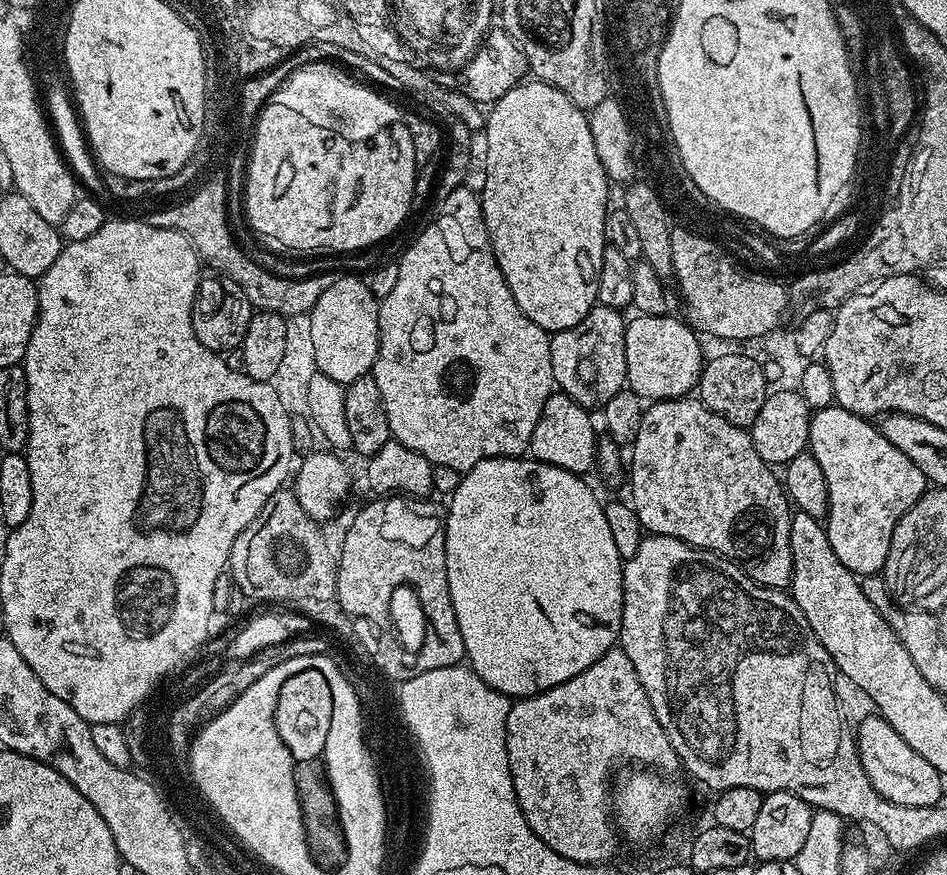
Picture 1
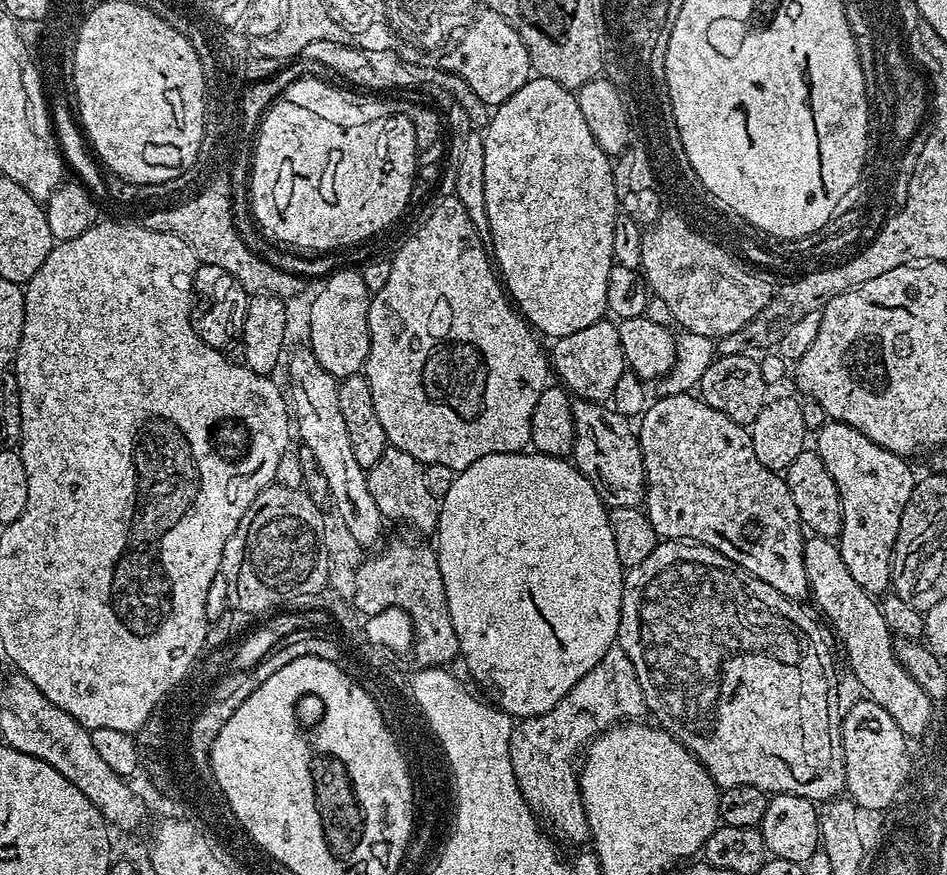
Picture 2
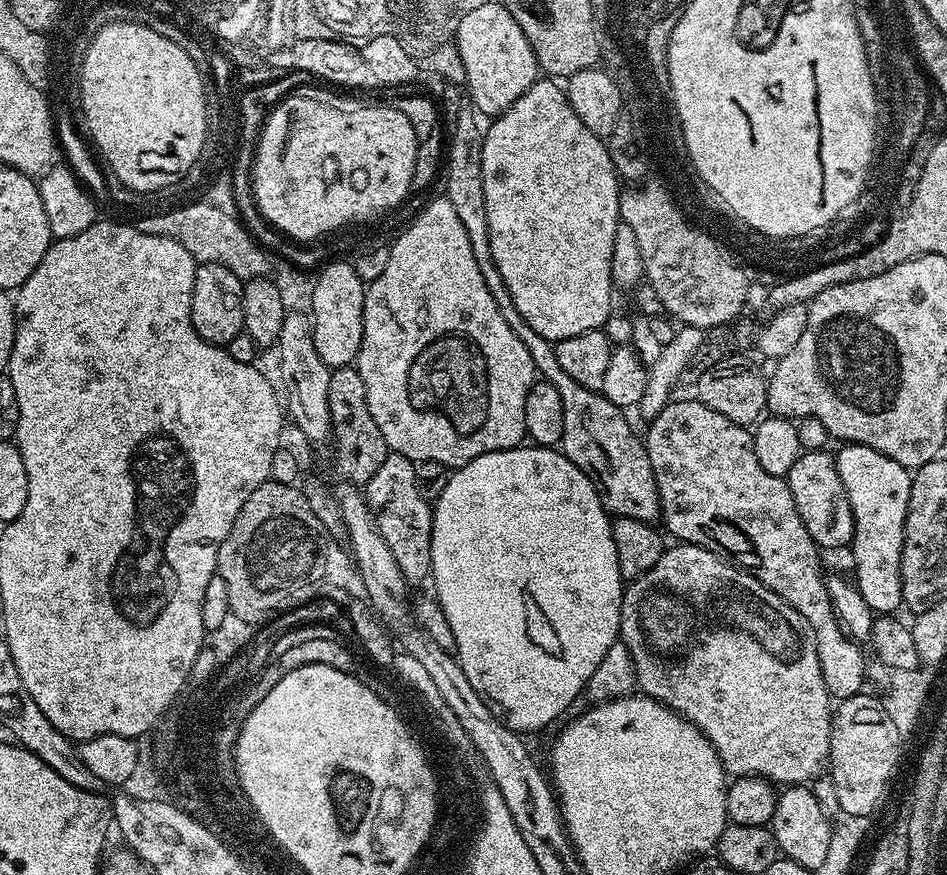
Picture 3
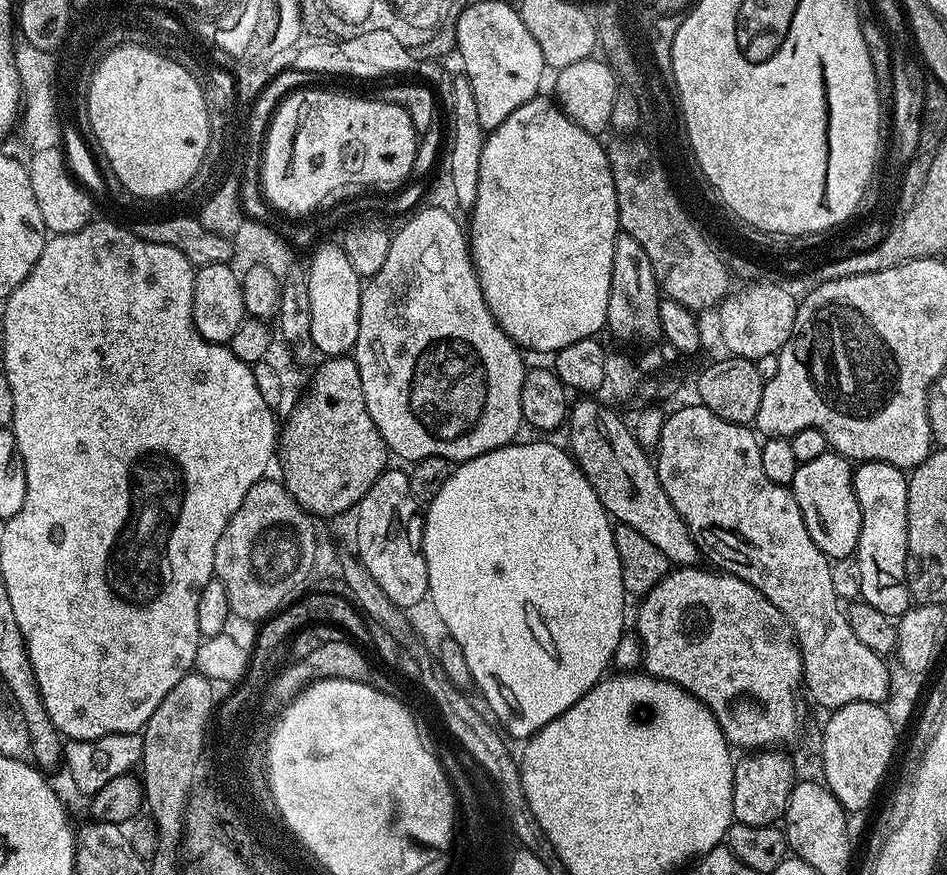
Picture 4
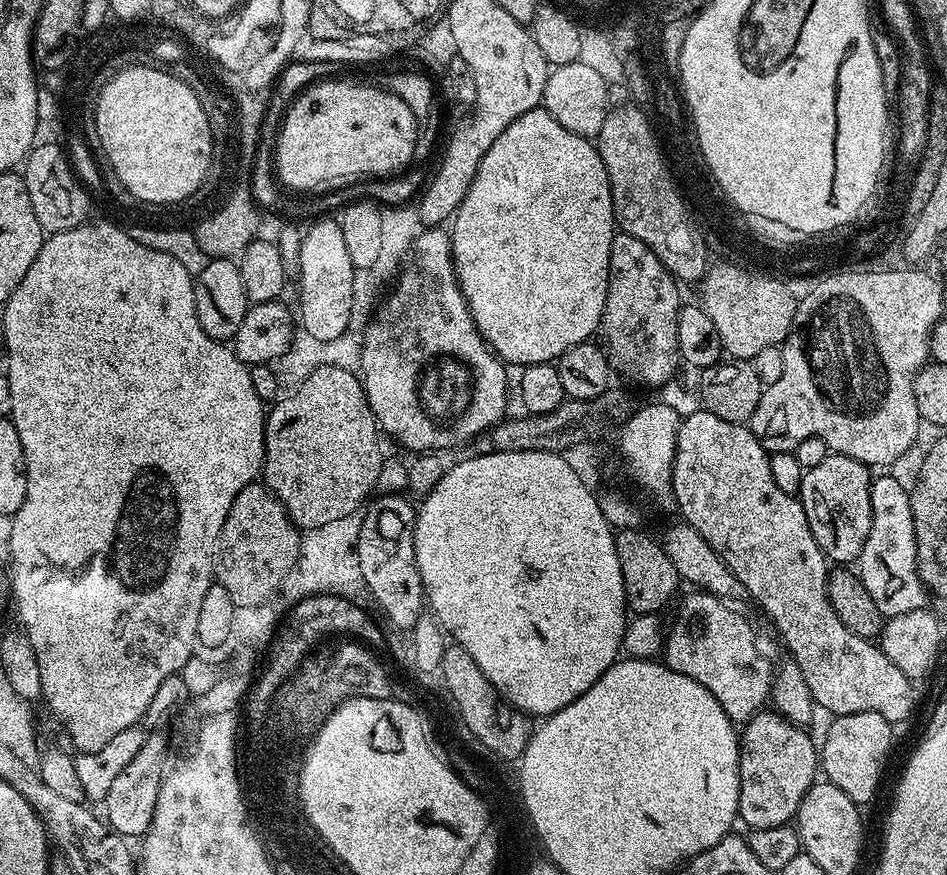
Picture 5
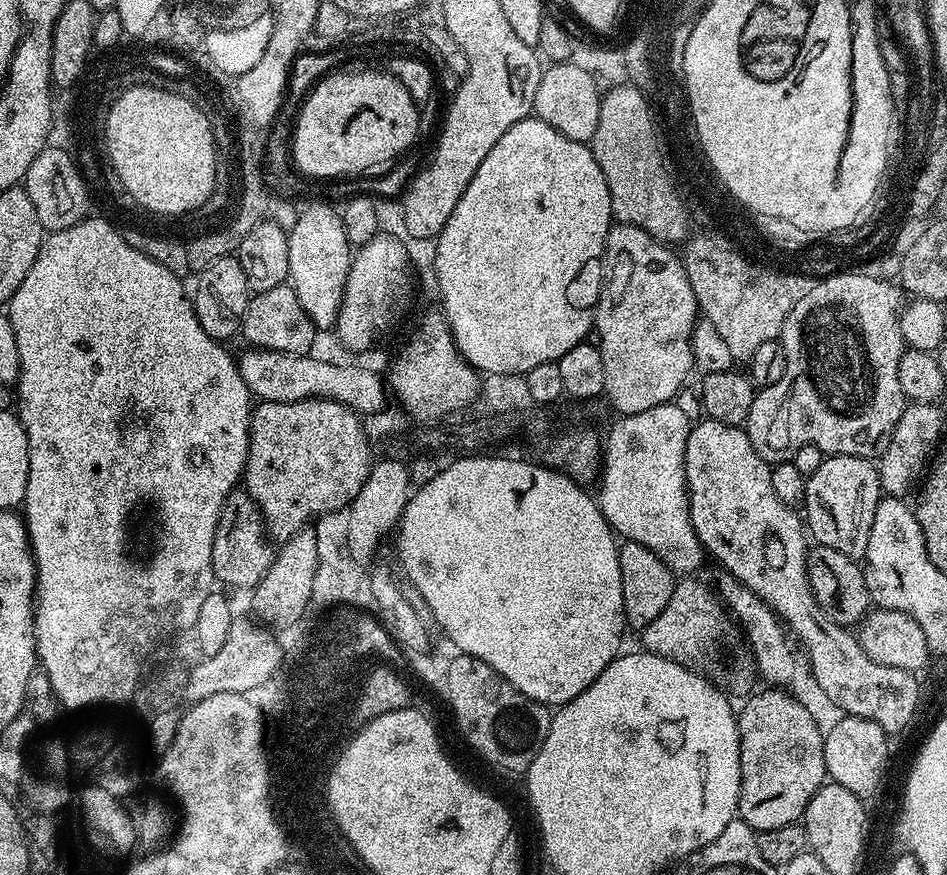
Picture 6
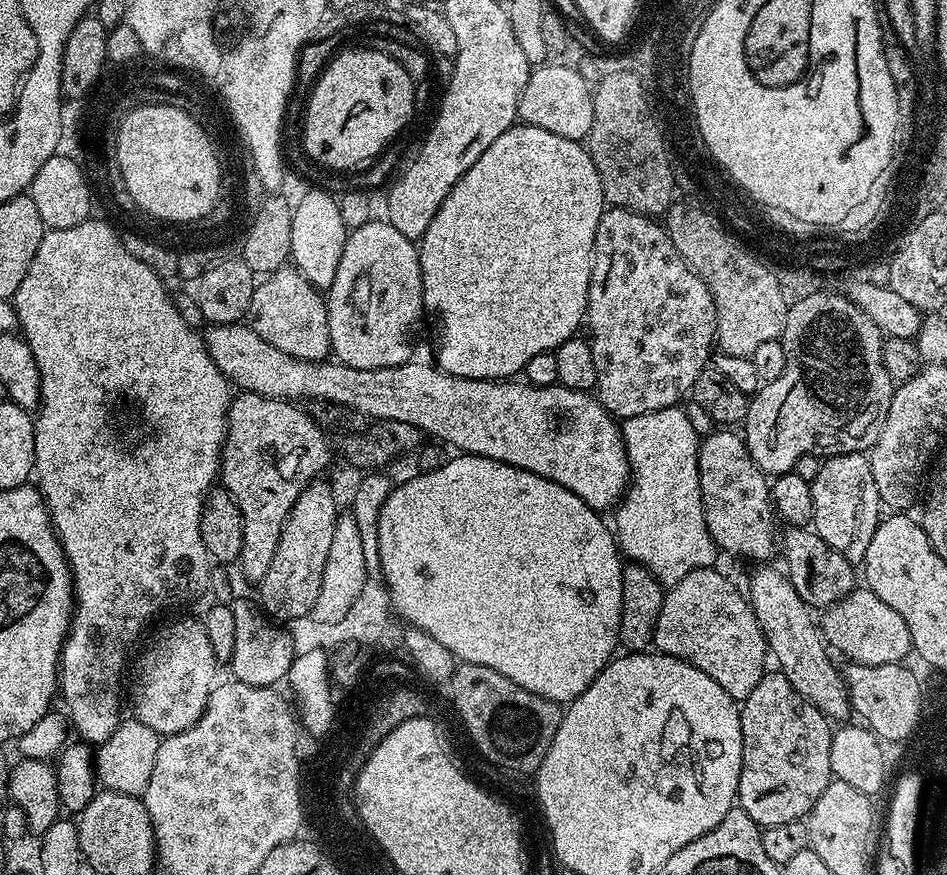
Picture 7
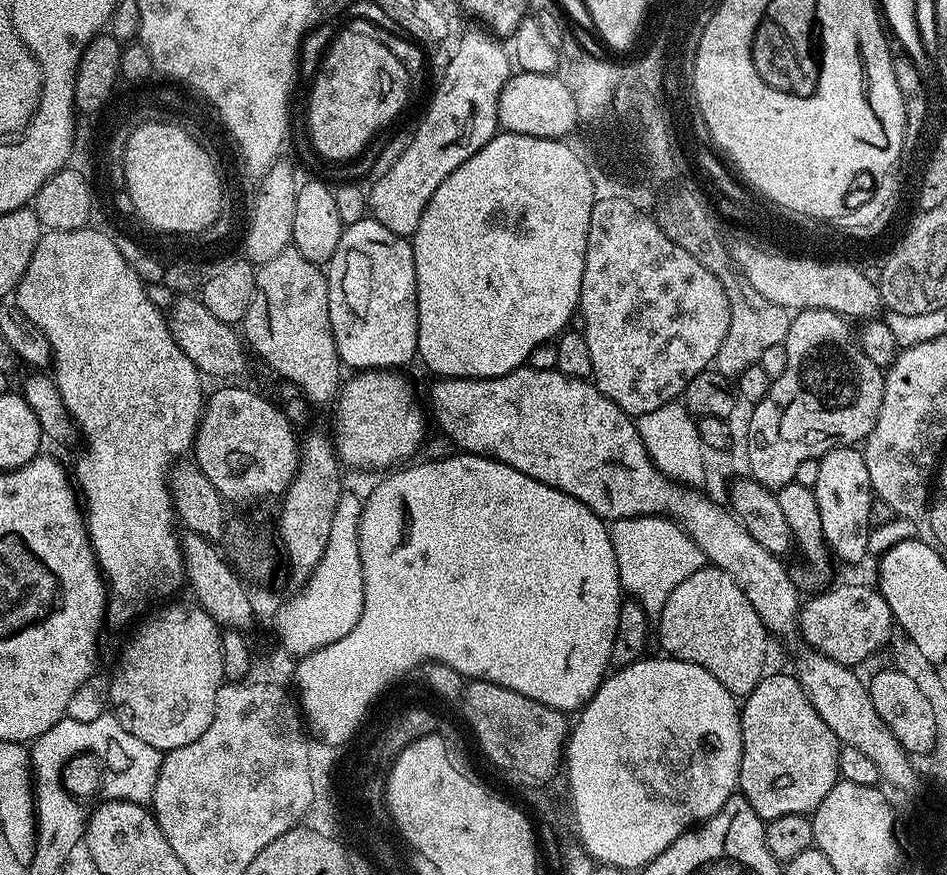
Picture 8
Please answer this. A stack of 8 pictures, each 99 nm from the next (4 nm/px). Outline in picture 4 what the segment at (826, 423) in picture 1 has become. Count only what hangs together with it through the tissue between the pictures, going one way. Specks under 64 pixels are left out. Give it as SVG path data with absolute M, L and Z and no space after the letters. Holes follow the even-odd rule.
M865 460L857 463L854 468L856 496L860 500L860 509L864 511L862 534L858 538L858 546L854 553L856 568L860 571L860 592L863 603L869 604L882 614L891 618L899 618L908 611L913 603L912 594L908 591L905 581L906 558L908 557L908 476L905 469L895 468L893 464Z

